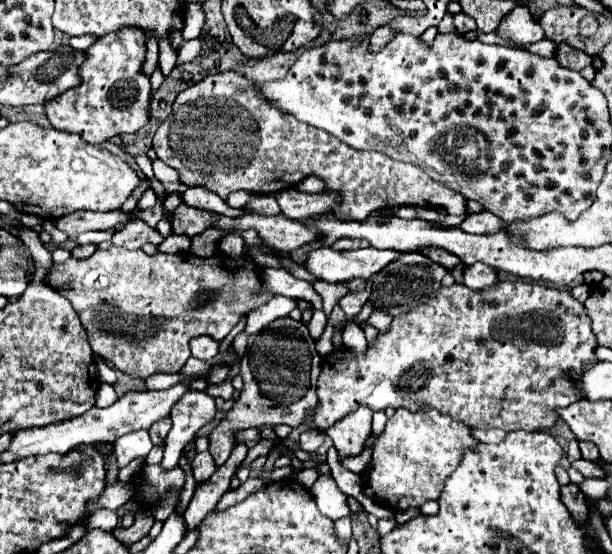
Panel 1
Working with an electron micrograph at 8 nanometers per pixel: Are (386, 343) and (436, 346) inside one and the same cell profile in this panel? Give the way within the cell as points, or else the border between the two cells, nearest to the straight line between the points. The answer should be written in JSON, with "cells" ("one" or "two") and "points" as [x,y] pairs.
{"cells":"one","points":[[399,360]]}

